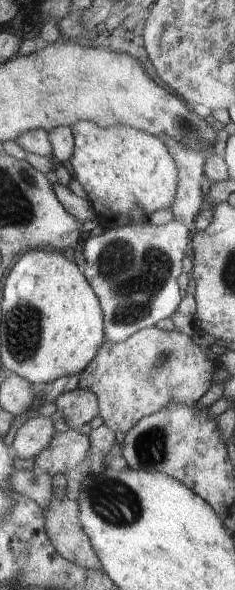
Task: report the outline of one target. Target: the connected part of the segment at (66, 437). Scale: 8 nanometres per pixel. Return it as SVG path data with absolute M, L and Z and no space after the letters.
M78 430L56 431L49 445L35 456L35 466L43 468L52 477L56 474L66 474L87 457L90 445L89 435Z

